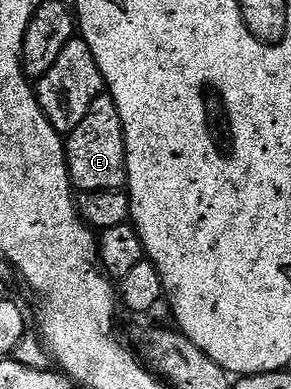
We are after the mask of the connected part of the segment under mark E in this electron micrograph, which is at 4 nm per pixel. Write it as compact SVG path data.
M97 97L95 103L91 103L91 111L83 115L83 123L79 123L75 131L68 133L64 142L65 162L74 190L86 193L126 188L129 176L125 166L125 132L112 97Z

